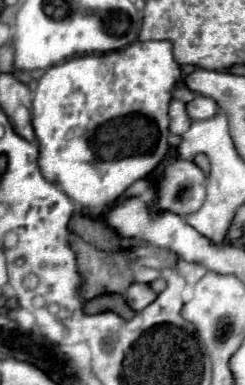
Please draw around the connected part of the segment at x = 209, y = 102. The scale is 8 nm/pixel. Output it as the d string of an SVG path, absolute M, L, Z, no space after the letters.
M196 96L188 104L188 114L192 120L208 120L208 118L214 118L218 112L220 112L218 104L208 96Z

